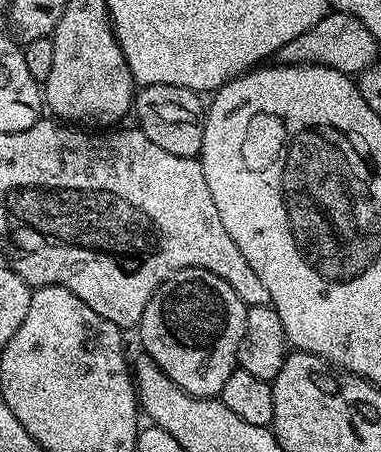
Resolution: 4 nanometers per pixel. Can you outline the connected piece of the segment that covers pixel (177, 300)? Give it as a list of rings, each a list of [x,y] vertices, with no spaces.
[[[182,267],[151,294],[149,305],[145,305],[145,313],[137,328],[143,342],[142,350],[185,393],[202,399],[222,396],[225,381],[229,381],[231,374],[237,370],[247,308],[241,297],[237,297],[233,285],[217,277],[217,273],[200,267]]]

